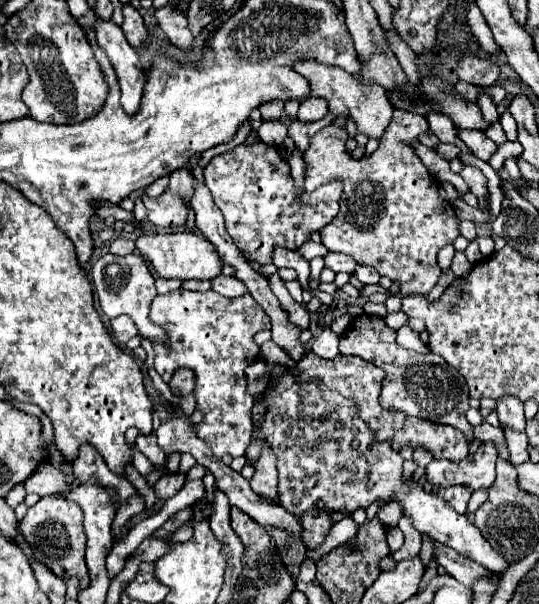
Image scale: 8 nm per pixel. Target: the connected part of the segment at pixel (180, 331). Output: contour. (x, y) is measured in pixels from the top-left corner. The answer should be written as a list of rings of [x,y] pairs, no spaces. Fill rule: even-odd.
[[[175,290],[165,296],[157,296],[151,304],[149,320],[155,322],[169,338],[165,342],[153,342],[155,370],[165,382],[177,368],[191,368],[195,372],[195,400],[197,410],[203,412],[203,422],[193,424],[193,430],[207,442],[215,458],[223,454],[243,456],[251,444],[251,408],[253,398],[247,392],[245,368],[259,356],[259,346],[253,334],[269,330],[269,316],[261,312],[253,296],[243,294],[239,298],[225,298],[213,290],[189,292]]]

